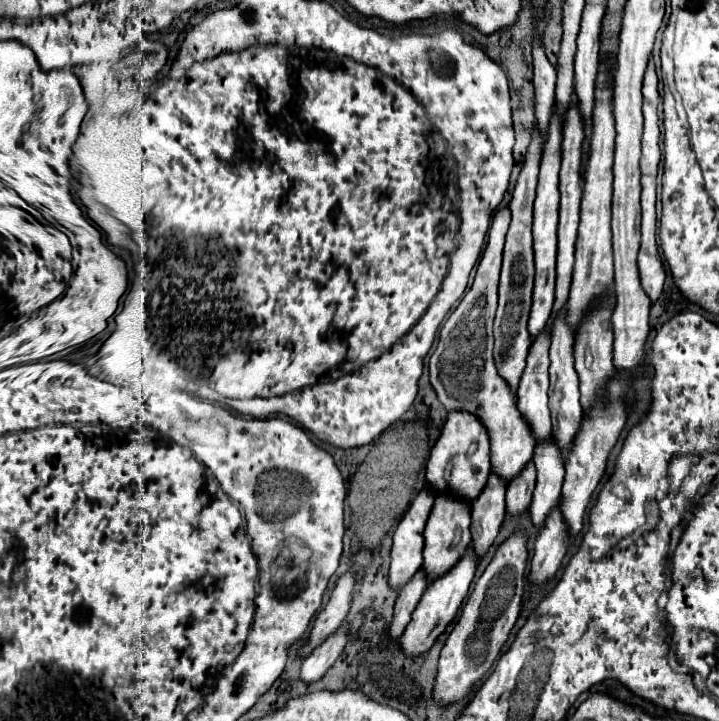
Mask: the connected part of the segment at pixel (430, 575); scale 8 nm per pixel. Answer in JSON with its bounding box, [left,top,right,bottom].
[422,494,470,582]

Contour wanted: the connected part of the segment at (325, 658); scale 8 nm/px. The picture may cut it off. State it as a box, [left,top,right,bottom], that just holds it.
[300,624,348,684]

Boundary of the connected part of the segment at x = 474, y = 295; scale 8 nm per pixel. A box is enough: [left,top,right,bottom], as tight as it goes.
[430,208,534,484]

